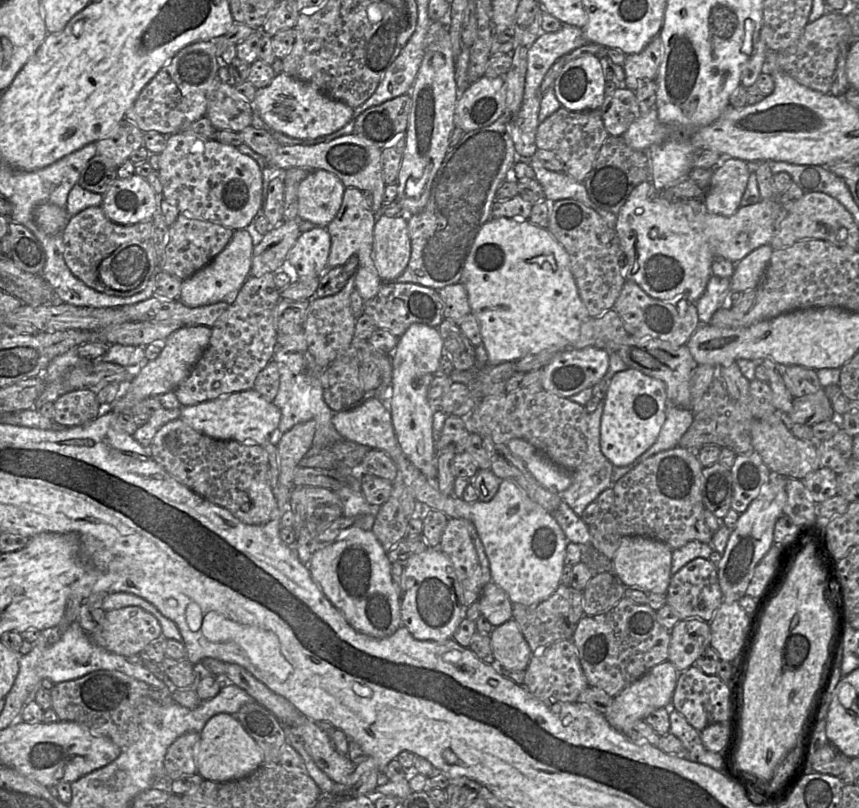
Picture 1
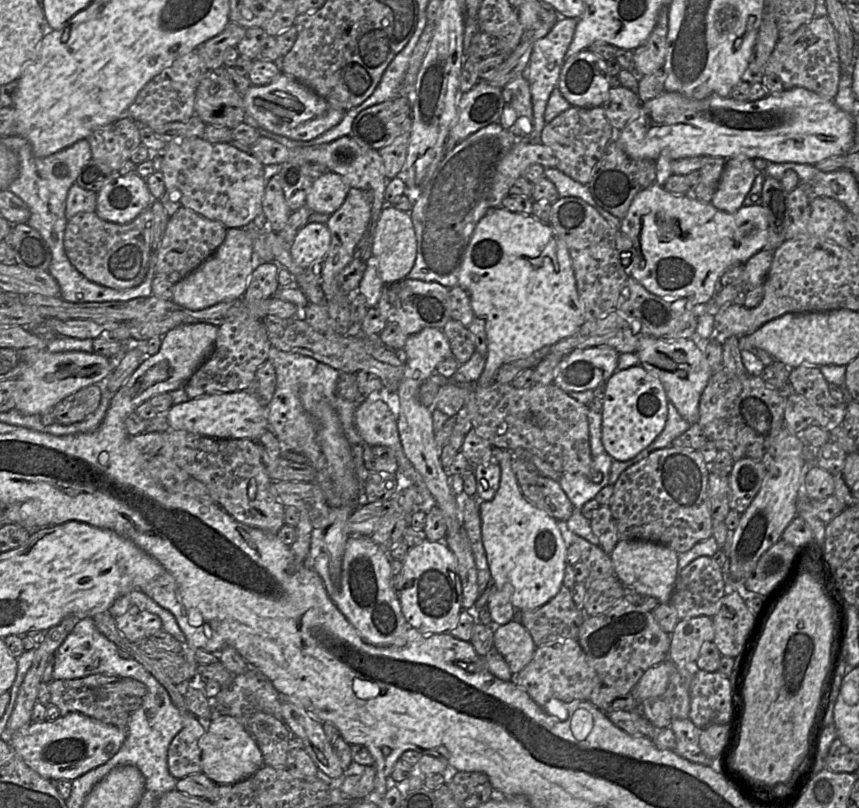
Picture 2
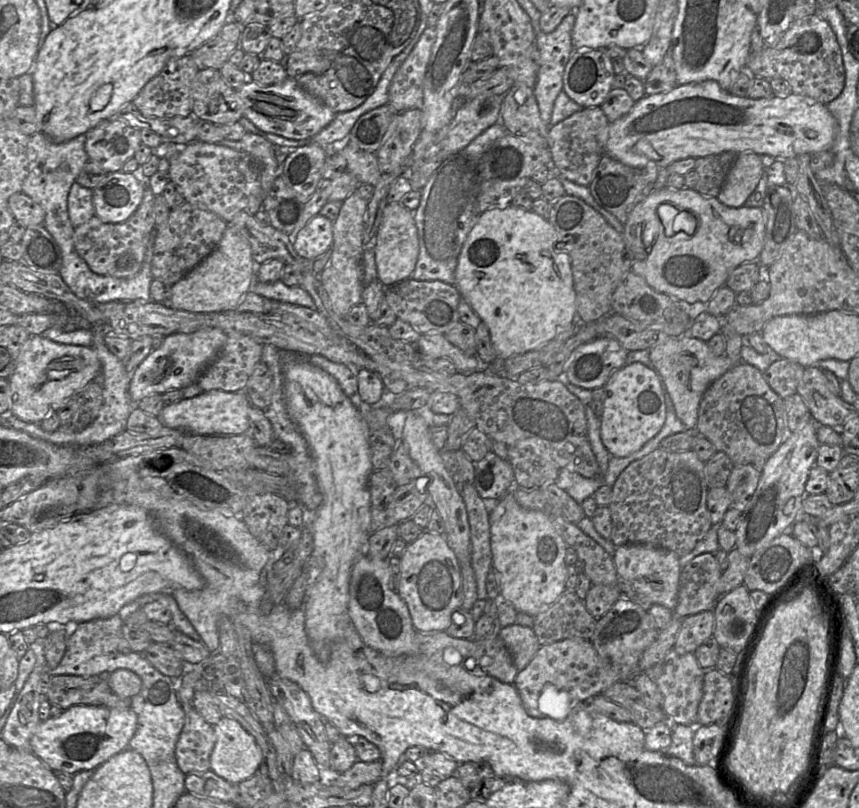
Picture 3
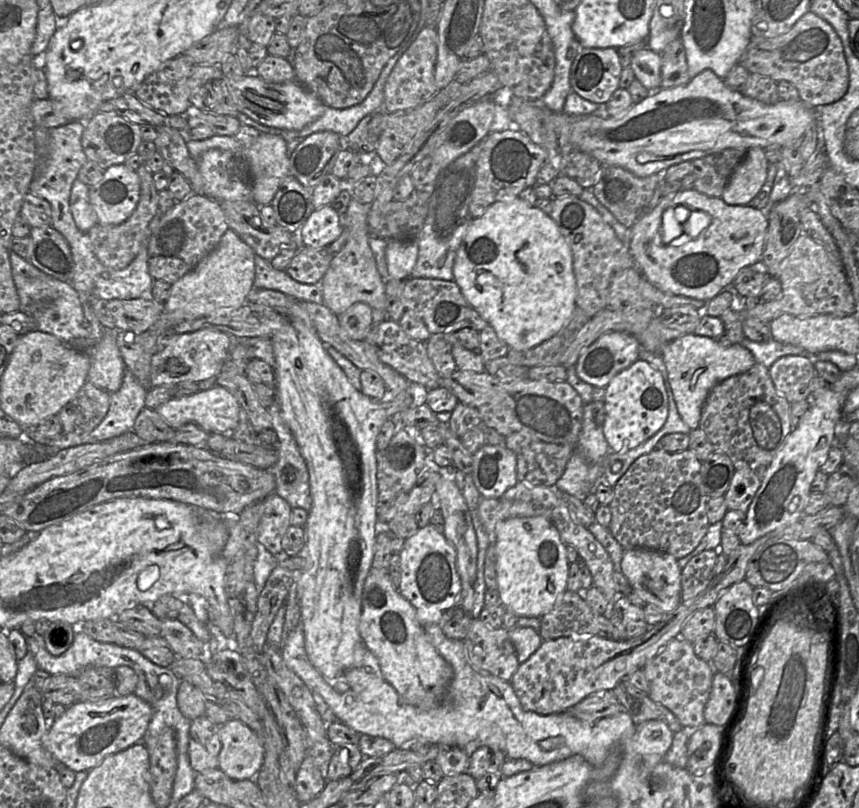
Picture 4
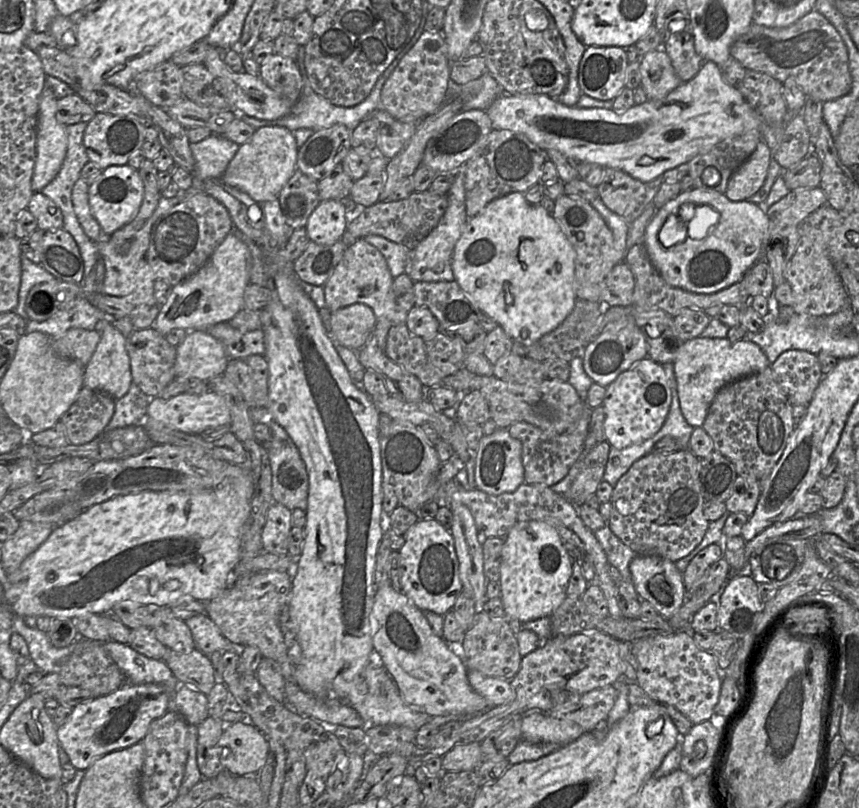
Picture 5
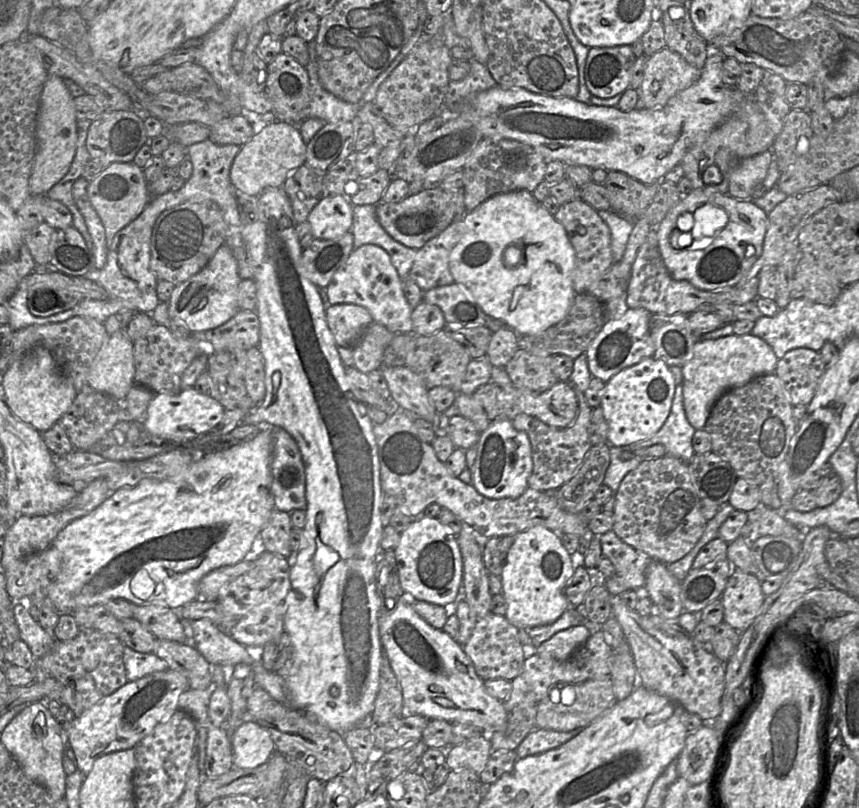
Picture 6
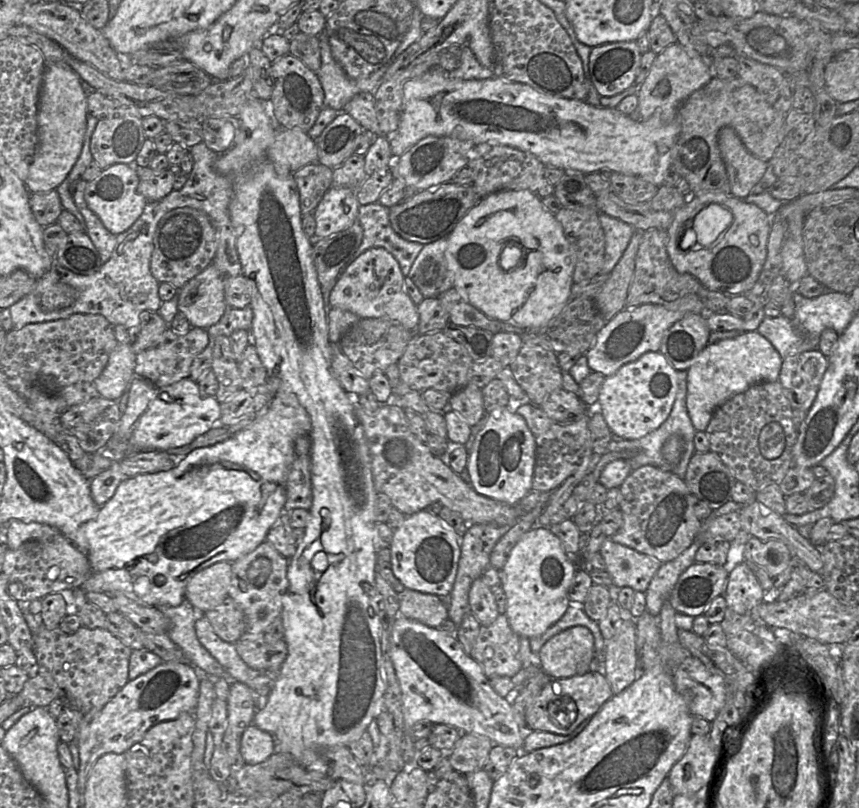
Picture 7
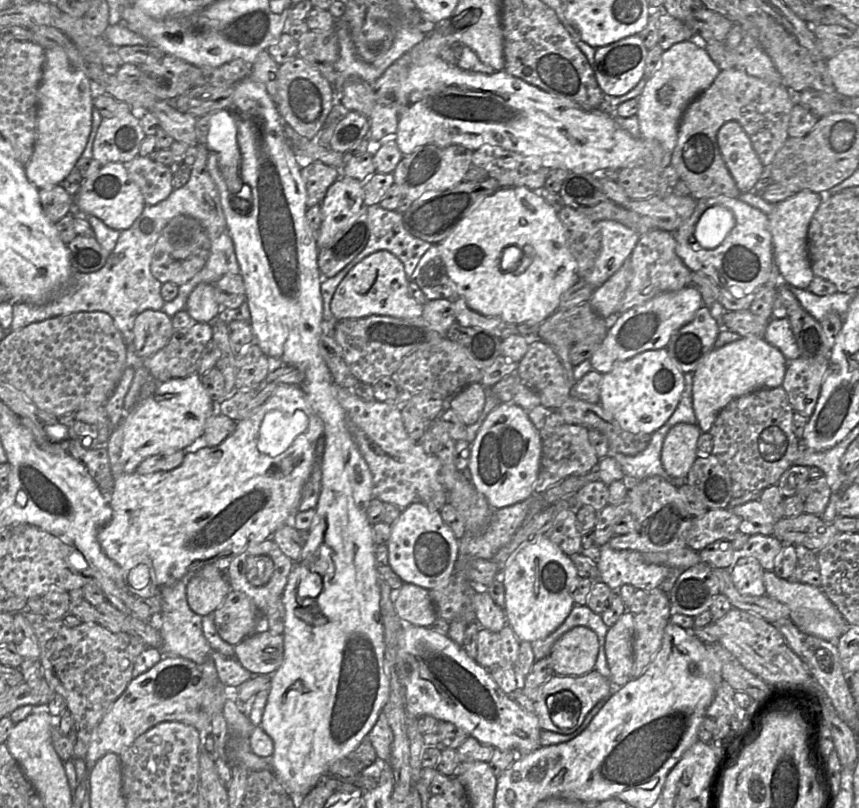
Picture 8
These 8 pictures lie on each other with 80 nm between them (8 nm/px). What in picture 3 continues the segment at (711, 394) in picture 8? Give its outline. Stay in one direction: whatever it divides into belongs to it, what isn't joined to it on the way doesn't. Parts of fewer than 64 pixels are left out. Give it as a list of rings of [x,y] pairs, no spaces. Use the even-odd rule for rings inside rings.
[[[693,337],[677,338],[659,343],[649,349],[649,357],[653,368],[658,372],[671,397],[677,417],[688,429],[696,428],[699,405],[708,387],[738,364],[725,354],[715,356],[706,341]]]

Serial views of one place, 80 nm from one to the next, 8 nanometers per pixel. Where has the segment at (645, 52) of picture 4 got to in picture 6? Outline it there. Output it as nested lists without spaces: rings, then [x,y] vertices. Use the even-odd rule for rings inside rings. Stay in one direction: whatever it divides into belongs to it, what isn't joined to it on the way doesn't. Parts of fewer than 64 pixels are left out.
[[[667,47],[648,57],[640,87],[645,108],[663,107],[678,92],[695,83],[701,74]]]

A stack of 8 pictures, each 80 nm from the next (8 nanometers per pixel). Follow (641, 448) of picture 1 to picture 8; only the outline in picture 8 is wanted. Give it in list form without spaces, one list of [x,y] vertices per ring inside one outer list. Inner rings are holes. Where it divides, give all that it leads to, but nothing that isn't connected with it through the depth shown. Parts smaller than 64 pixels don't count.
[[[647,350],[630,359],[617,362],[610,372],[603,374],[600,404],[622,429],[635,434],[652,434],[671,417],[684,388],[684,373],[668,350]]]

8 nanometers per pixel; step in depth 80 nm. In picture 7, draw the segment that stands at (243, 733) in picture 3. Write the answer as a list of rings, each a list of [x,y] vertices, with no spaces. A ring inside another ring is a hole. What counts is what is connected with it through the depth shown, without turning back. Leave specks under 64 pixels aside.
[[[252,723],[241,736],[240,752],[245,764],[261,763],[276,752],[274,738]]]

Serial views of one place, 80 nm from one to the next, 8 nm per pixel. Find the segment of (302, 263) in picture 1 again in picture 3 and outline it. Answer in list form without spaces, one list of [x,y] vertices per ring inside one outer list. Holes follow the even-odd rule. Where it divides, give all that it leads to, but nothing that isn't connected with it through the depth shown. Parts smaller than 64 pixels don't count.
[[[317,214],[293,238],[297,254],[314,261],[331,248],[333,242],[333,221]]]

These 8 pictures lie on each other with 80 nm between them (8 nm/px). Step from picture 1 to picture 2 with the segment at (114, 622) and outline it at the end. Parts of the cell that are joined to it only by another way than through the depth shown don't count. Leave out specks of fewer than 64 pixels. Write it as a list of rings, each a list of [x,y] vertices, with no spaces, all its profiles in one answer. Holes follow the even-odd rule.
[[[138,607],[128,609],[114,620],[117,629],[134,644],[150,638],[162,629],[161,619],[157,615]]]

